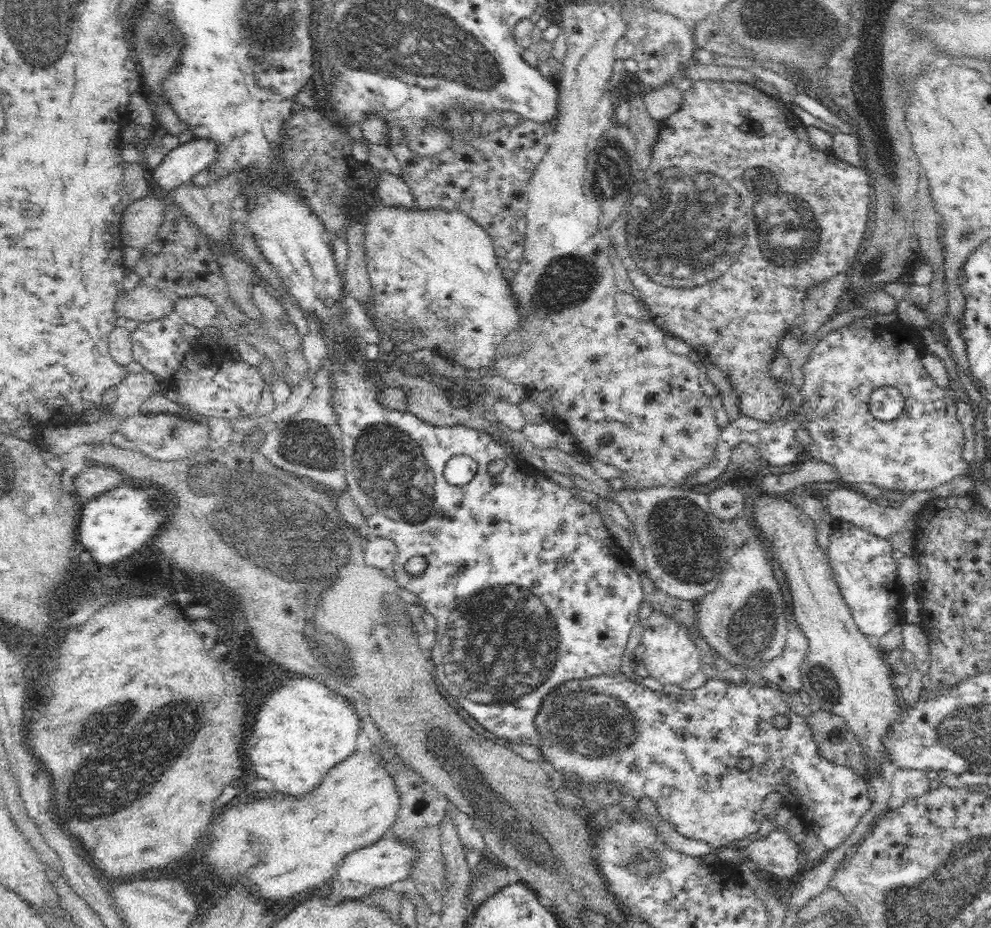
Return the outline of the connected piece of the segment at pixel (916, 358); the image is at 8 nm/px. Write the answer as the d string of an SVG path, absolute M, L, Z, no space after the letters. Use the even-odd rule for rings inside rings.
M901 319L888 325L873 328L854 327L845 324L830 331L809 354L801 370L803 385L802 404L799 408L804 427L812 437L808 446L813 458L831 464L844 485L855 486L868 482L881 490L896 491L903 495L931 491L960 475L967 475L973 464L962 459L964 433L956 417L956 403L945 389L936 385L922 365L922 357L928 350L920 343L922 329L905 324ZM880 387L896 387L905 398L905 407L894 420L876 420L870 412L872 391Z

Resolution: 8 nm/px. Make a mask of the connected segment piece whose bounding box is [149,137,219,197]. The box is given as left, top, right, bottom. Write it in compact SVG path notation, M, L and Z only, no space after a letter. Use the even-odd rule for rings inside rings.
M198 137L180 145L164 156L161 164L149 172L150 193L160 196L174 190L208 168L218 159L219 146L214 140Z

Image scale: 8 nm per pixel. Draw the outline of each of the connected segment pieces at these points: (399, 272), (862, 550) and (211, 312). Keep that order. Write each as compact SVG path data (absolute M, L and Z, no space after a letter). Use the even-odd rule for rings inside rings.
M376 202L365 211L356 213L363 219L363 237L368 277L373 290L375 316L400 328L409 336L403 343L388 340L387 354L413 353L429 348L435 354L451 352L451 359L467 369L489 372L496 347L519 323L519 304L510 290L510 282L503 277L503 270L496 261L496 251L490 235L474 220L458 210L413 210L384 206ZM412 328L419 328L416 335Z
M835 518L832 522L827 554L832 576L840 587L845 603L850 607L857 628L872 640L885 636L905 620L902 603L906 594L900 584L898 563L893 559L891 543L891 540L862 530L842 518Z
M196 295L175 298L173 315L180 315L186 323L201 331L217 323L216 313L220 311L208 296Z

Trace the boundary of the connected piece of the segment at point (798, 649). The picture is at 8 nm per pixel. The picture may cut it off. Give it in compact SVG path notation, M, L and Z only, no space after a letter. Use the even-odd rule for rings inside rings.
M791 616L788 621L788 631L782 655L762 664L759 667L759 673L765 683L795 693L802 686L801 666L808 652L808 640Z

